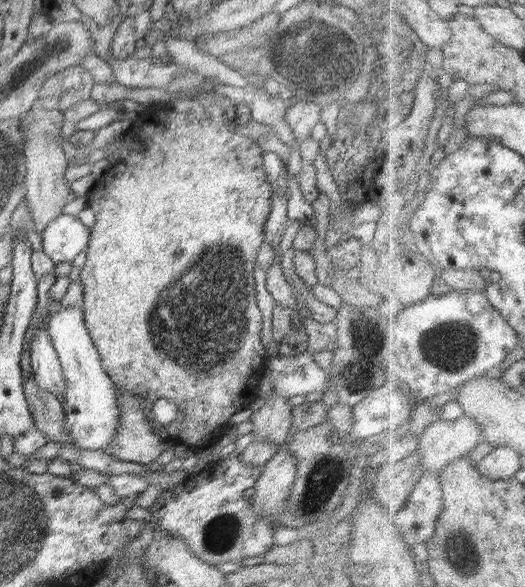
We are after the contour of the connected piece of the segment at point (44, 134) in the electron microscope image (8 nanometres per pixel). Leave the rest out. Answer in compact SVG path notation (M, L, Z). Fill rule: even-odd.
M39 104L20 117L22 130L24 130L24 152L27 162L26 177L24 179L25 200L29 203L31 216L36 224L38 233L43 234L43 229L62 215L63 207L70 201L70 186L65 180L65 172L71 165L62 149L64 135L62 125L64 124L63 111L59 109L44 109Z

